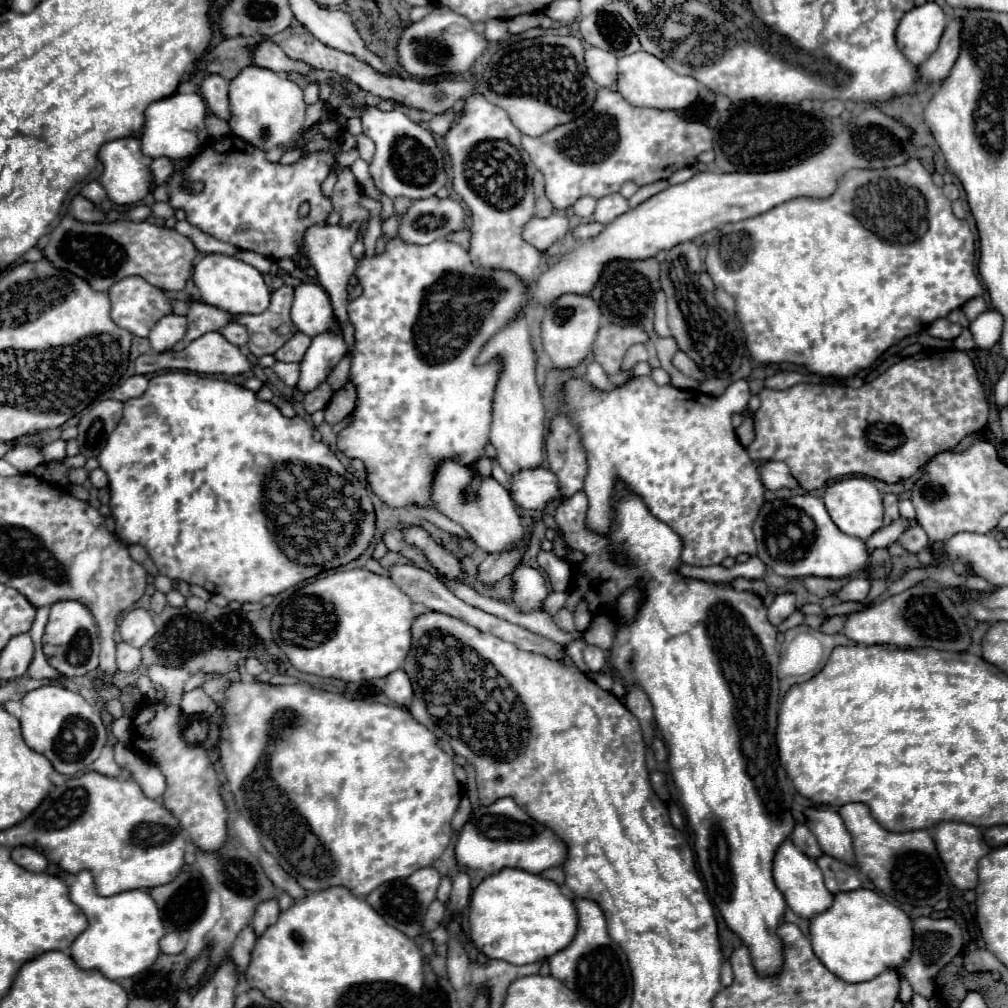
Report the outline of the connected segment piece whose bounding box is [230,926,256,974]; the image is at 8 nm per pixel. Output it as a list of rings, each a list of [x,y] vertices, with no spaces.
[[[250,926],[244,928],[238,934],[238,938],[236,938],[236,942],[234,942],[232,950],[230,950],[230,958],[232,958],[238,974],[244,974],[244,970],[246,970],[246,966],[250,962],[250,954],[252,954],[254,942],[256,942],[256,936],[254,936],[254,930]]]

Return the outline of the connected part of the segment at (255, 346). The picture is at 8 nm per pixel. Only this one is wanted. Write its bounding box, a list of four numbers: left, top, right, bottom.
[236,286,296,358]

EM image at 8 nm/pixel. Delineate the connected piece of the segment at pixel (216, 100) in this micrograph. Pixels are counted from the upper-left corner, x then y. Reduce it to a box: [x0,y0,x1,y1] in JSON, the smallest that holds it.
[200,74,230,120]

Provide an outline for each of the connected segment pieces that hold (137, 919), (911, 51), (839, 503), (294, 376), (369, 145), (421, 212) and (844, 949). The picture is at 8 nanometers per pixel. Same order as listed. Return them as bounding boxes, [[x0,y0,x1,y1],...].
[[70,870,166,980],[896,2,946,66],[824,478,884,540],[274,362,300,388],[356,134,374,162],[398,198,468,244],[810,890,912,982]]

